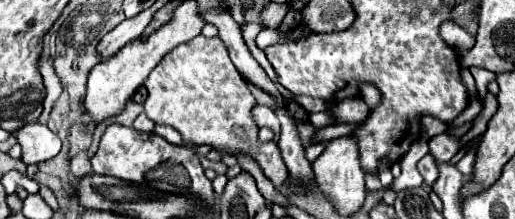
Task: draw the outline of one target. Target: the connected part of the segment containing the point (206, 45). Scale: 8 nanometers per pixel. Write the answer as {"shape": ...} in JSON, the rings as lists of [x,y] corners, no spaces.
{"shape":[[[198,35],[178,45],[148,75],[144,85],[148,89],[144,111],[156,125],[174,127],[186,143],[210,145],[212,149],[234,157],[252,157],[274,187],[280,187],[288,179],[280,149],[272,143],[258,141],[258,127],[254,127],[250,113],[256,101],[246,81],[236,67],[232,67],[232,59],[228,59],[228,49],[220,43],[220,37],[208,39]]]}

